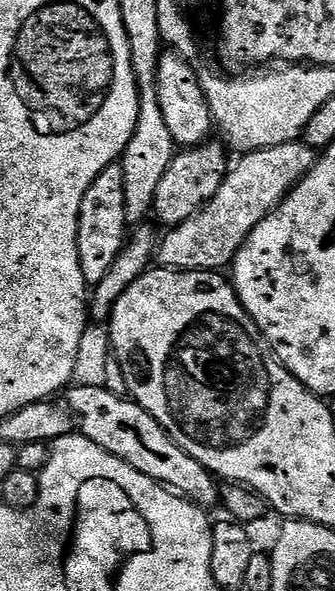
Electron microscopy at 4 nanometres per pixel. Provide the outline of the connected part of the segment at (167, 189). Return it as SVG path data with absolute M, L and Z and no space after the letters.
M208 140L202 146L180 149L169 168L165 168L165 176L161 176L153 207L154 217L159 217L164 222L164 227L174 228L189 220L189 216L193 216L206 202L213 200L217 188L221 188L229 169L228 151L222 141L215 141Z

